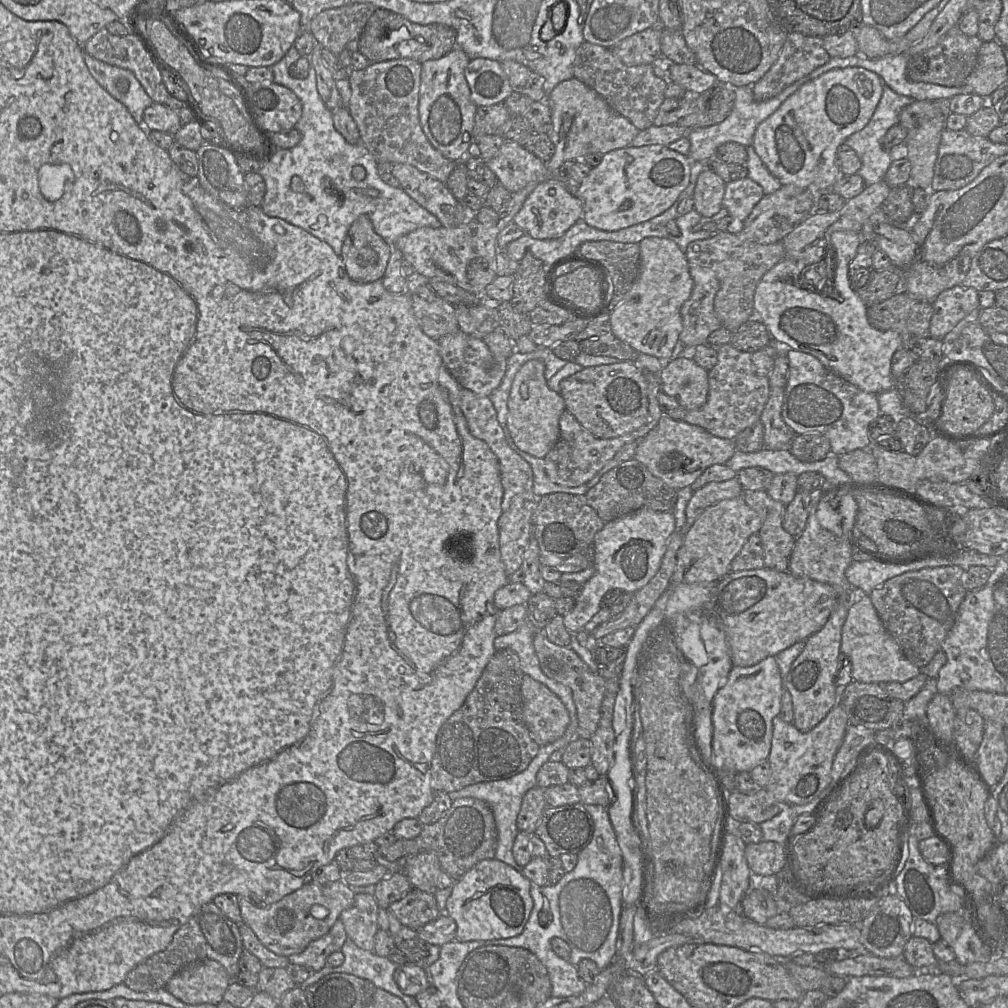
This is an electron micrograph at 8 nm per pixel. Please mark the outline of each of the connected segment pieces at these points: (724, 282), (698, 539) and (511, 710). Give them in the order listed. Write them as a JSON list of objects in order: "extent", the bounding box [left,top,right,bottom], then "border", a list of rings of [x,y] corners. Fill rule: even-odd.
[{"extent":[686,232,785,333],"border":[[[719,232],[704,240],[691,242],[686,249],[689,264],[715,272],[720,287],[714,297],[714,311],[722,327],[734,333],[754,316],[754,293],[762,277],[785,258],[783,242],[760,244],[745,239],[741,233]]]},{"extent":[671,496,763,585],"border":[[[743,496],[725,499],[705,509],[684,535],[677,553],[671,585],[681,583],[717,583],[730,572],[733,559],[748,538],[763,525],[760,515],[747,505]]]},{"extent":[431,650,540,793],"border":[[[496,650],[463,705],[448,718],[438,732],[431,764],[433,791],[452,793],[476,783],[510,778],[529,766],[540,746],[532,739],[522,720],[521,686],[524,675],[519,657],[513,650]]]}]

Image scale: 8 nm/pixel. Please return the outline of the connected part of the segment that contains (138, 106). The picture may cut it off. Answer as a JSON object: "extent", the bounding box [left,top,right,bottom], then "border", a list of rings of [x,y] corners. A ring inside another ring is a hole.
{"extent":[84,52,153,125],"border":[[[84,52],[85,64],[93,78],[129,111],[135,122],[143,125],[144,110],[153,103],[134,74],[109,65]]]}

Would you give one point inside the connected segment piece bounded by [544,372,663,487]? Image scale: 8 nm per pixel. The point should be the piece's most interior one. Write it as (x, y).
(577, 456)

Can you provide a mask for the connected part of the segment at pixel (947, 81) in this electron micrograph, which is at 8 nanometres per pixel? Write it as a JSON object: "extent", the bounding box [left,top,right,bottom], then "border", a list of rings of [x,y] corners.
{"extent":[907,25,983,87],"border":[[[954,25],[938,44],[919,54],[909,56],[907,78],[913,82],[926,82],[945,87],[962,87],[973,71],[983,41],[978,36],[967,36]]]}

